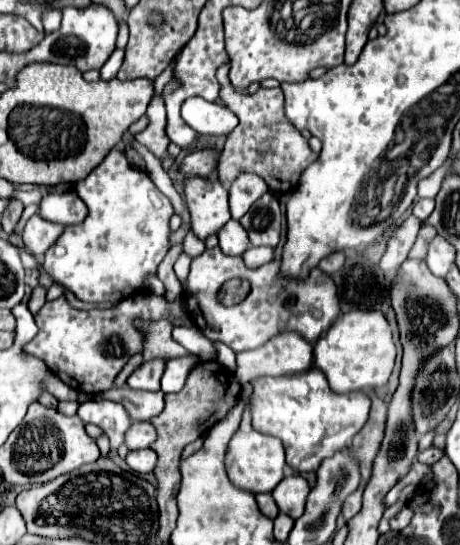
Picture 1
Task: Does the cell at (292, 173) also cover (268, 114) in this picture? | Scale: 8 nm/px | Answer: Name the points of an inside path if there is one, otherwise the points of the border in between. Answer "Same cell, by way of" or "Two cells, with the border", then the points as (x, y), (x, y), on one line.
Same cell, by way of (280, 144)

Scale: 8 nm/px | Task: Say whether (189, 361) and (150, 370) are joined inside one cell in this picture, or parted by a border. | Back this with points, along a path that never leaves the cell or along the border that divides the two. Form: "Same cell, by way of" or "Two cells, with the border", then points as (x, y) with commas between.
Two cells, with the border (160, 390), (160, 380), (163, 376), (167, 360)

